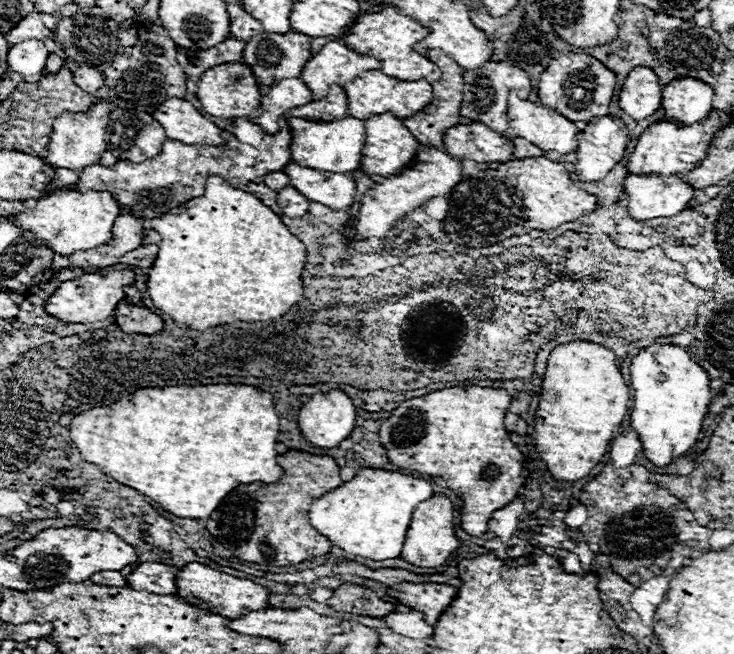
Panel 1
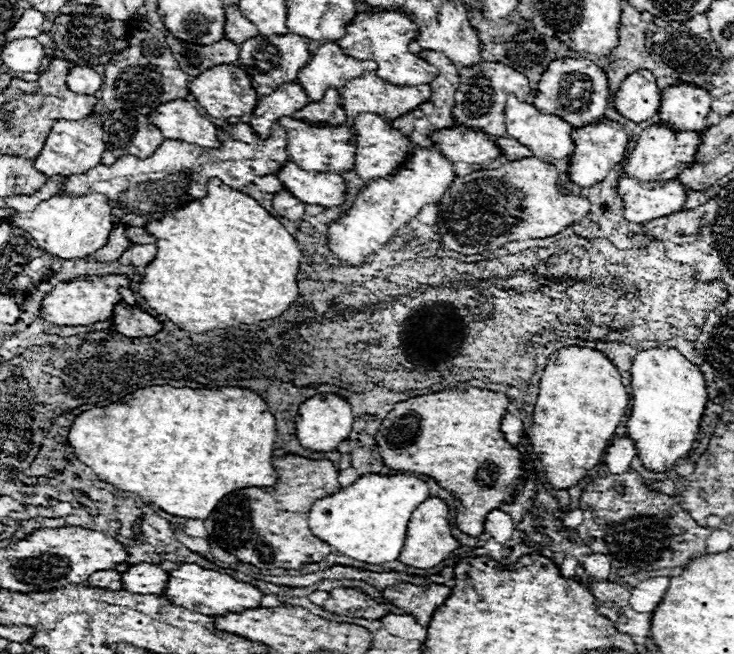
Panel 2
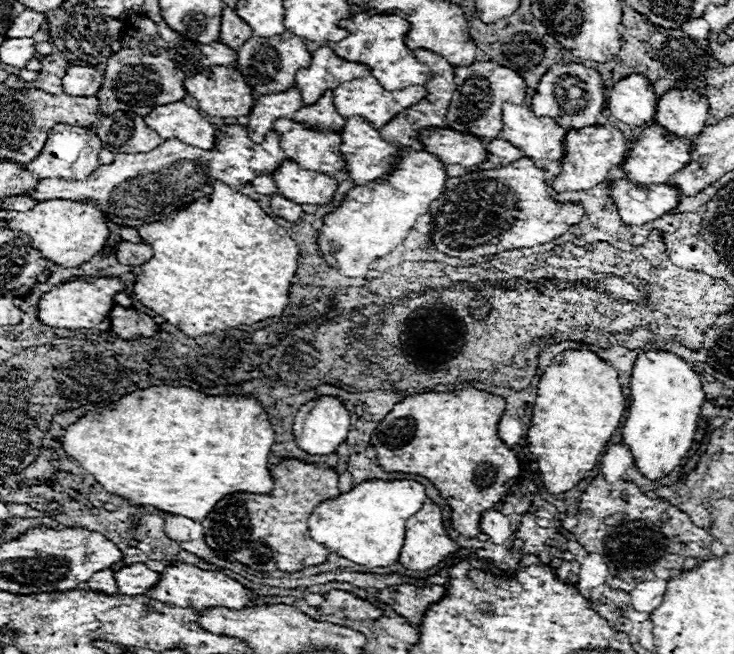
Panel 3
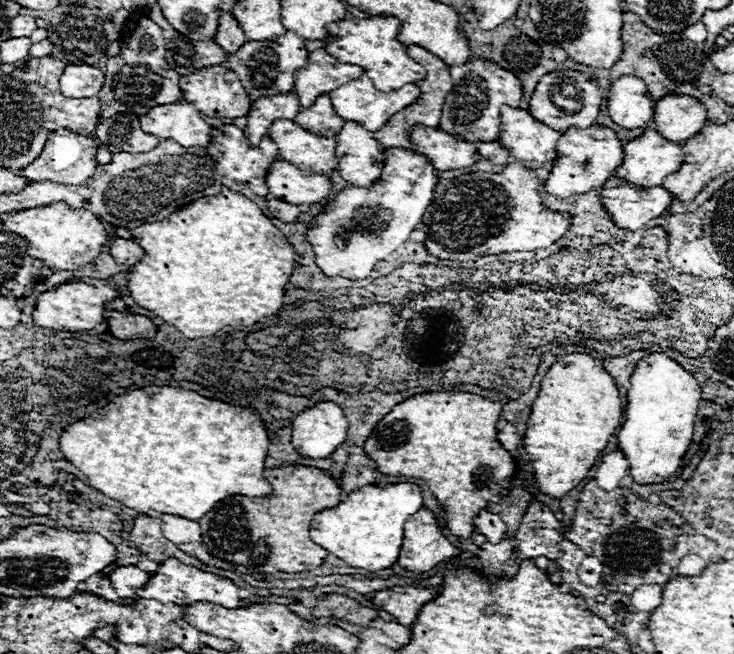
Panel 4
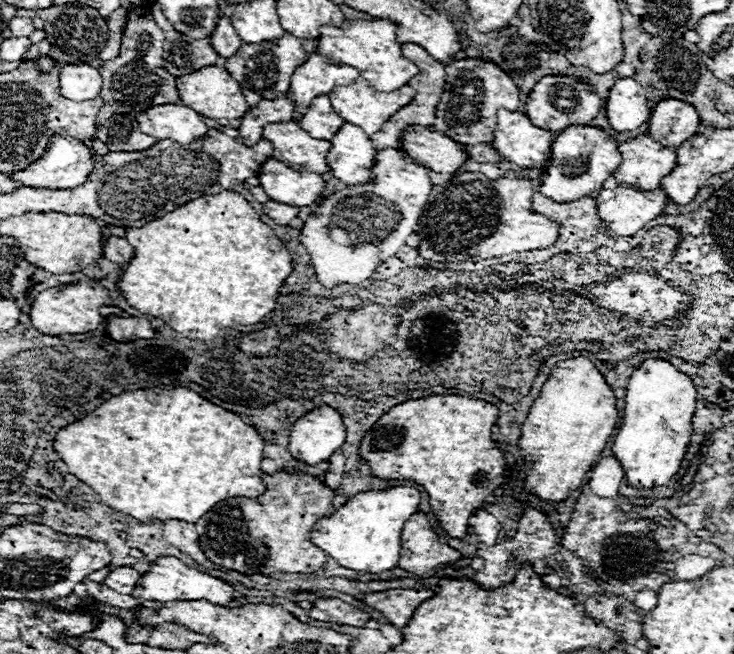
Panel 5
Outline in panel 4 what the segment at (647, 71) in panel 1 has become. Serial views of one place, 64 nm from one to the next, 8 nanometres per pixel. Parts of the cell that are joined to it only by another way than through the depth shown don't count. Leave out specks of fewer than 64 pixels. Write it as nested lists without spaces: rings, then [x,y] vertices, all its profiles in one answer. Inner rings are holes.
[[[636,76],[618,78],[608,90],[608,114],[622,128],[642,128],[654,116],[654,102],[644,80]]]

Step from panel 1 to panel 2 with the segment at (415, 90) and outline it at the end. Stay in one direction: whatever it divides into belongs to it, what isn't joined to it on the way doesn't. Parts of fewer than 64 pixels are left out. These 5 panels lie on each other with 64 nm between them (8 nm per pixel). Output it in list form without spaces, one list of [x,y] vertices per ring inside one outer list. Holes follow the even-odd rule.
[[[366,72],[364,76],[350,80],[348,84],[344,84],[340,88],[340,96],[342,96],[342,106],[346,110],[346,114],[350,118],[356,118],[358,114],[370,112],[370,114],[378,114],[378,116],[386,116],[388,120],[394,120],[402,114],[412,112],[414,108],[418,108],[420,104],[428,102],[432,90],[428,84],[418,84],[418,86],[394,86],[388,80],[382,80],[380,76],[376,76],[376,72]]]

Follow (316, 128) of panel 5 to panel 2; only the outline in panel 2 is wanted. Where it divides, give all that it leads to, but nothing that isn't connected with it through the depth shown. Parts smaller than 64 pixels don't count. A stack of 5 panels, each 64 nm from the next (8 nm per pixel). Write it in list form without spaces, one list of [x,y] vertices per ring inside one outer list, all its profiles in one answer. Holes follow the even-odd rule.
[[[328,88],[328,92],[324,94],[322,100],[310,102],[300,112],[296,112],[296,116],[292,116],[292,118],[298,118],[298,120],[310,122],[310,124],[324,124],[324,126],[340,126],[348,120],[346,112],[342,108],[338,88]]]

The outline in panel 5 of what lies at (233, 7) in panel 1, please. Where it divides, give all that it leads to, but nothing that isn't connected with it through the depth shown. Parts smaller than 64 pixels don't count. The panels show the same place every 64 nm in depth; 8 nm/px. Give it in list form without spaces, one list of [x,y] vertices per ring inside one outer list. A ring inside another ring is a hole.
[[[222,16],[222,18],[218,20],[218,24],[216,24],[212,36],[210,36],[210,44],[214,46],[214,50],[216,50],[222,58],[230,58],[230,56],[234,56],[234,54],[240,50],[240,46],[242,46],[244,42],[240,40],[240,36],[236,36],[236,30],[232,28],[230,18]]]

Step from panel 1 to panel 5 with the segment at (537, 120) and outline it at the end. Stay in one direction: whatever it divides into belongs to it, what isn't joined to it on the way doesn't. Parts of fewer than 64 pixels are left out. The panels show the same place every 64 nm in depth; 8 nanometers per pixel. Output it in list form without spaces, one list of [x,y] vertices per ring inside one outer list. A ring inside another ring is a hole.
[[[502,108],[498,112],[492,148],[518,168],[542,168],[550,160],[554,138],[554,132],[530,124],[530,118],[524,112],[508,112]]]

